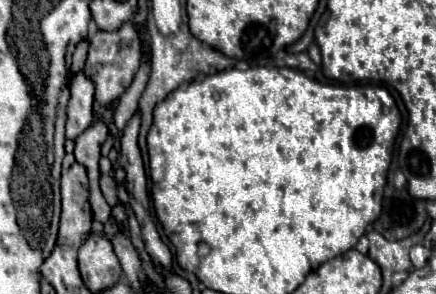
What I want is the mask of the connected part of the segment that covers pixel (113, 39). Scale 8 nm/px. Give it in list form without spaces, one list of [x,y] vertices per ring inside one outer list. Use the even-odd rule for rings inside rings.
[[[124,22],[124,26],[120,26],[120,30],[114,30],[114,32],[98,30],[90,38],[88,60],[86,60],[86,68],[84,68],[86,78],[90,78],[96,88],[94,102],[98,102],[100,106],[108,106],[114,100],[118,100],[124,94],[124,90],[132,84],[132,78],[134,78],[136,70],[140,68],[140,60],[142,60],[140,40],[138,40],[138,34],[136,34],[136,28],[132,22]]]

